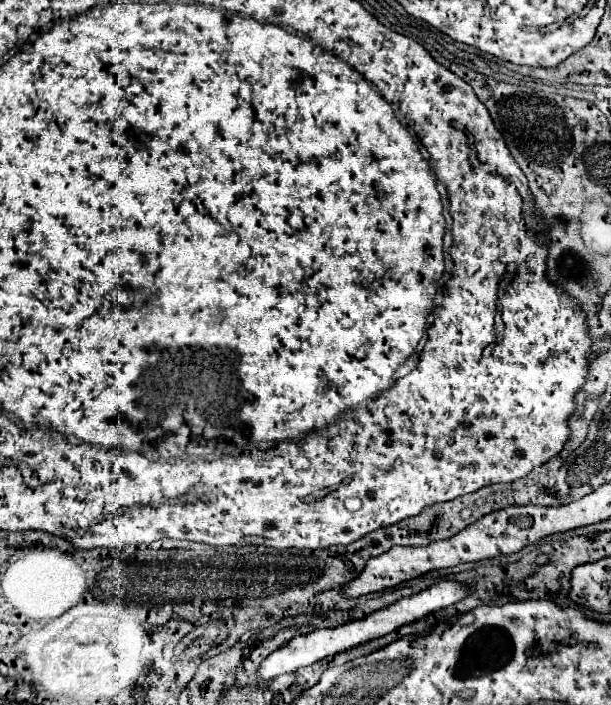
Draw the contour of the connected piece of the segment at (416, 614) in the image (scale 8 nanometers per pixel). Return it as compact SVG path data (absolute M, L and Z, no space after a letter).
M437 580L435 584L431 584L429 588L413 594L413 596L407 596L407 598L401 598L397 602L393 602L391 606L385 606L381 610L375 610L363 618L355 618L355 620L349 620L345 624L339 624L335 628L317 628L309 634L297 634L295 638L291 638L287 644L279 646L277 650L273 650L259 666L259 678L261 680L273 680L275 676L279 674L287 674L287 672L295 672L299 668L305 668L305 666L311 666L323 658L329 658L329 656L335 656L335 654L341 654L341 652L347 652L355 646L361 646L369 640L375 640L375 638L381 638L405 624L411 624L419 618L425 618L427 614L433 614L437 610L443 610L463 598L467 598L471 594L471 586L469 584L463 584L463 582L457 582L457 580Z

